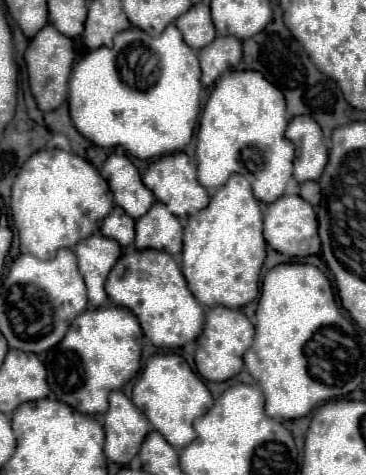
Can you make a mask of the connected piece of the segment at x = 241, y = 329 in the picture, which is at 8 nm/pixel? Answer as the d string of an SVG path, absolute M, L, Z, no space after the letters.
M214 306L206 314L206 322L202 328L200 338L196 340L196 368L202 374L202 378L212 382L224 382L236 376L242 370L242 354L250 348L254 338L254 326L252 322L234 308L226 306Z

